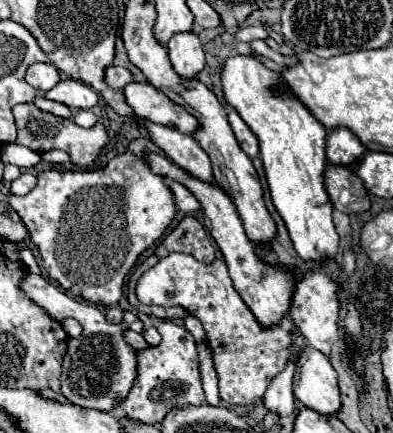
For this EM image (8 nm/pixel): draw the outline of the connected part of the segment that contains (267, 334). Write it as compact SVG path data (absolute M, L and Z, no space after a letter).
M169 254L139 278L137 298L143 304L183 306L189 314L199 318L207 332L207 346L219 376L219 396L225 404L251 406L261 400L271 380L283 372L289 360L305 346L303 334L289 316L283 316L279 324L269 328L257 322L255 314L235 290L223 258L203 264L189 254Z

